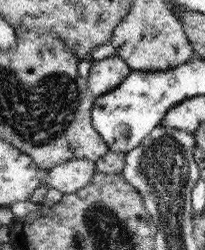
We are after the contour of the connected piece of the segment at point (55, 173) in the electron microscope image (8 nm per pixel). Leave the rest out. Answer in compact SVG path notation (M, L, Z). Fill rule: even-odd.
M72 159L41 174L41 186L56 189L62 194L73 194L92 182L95 162L89 159Z

